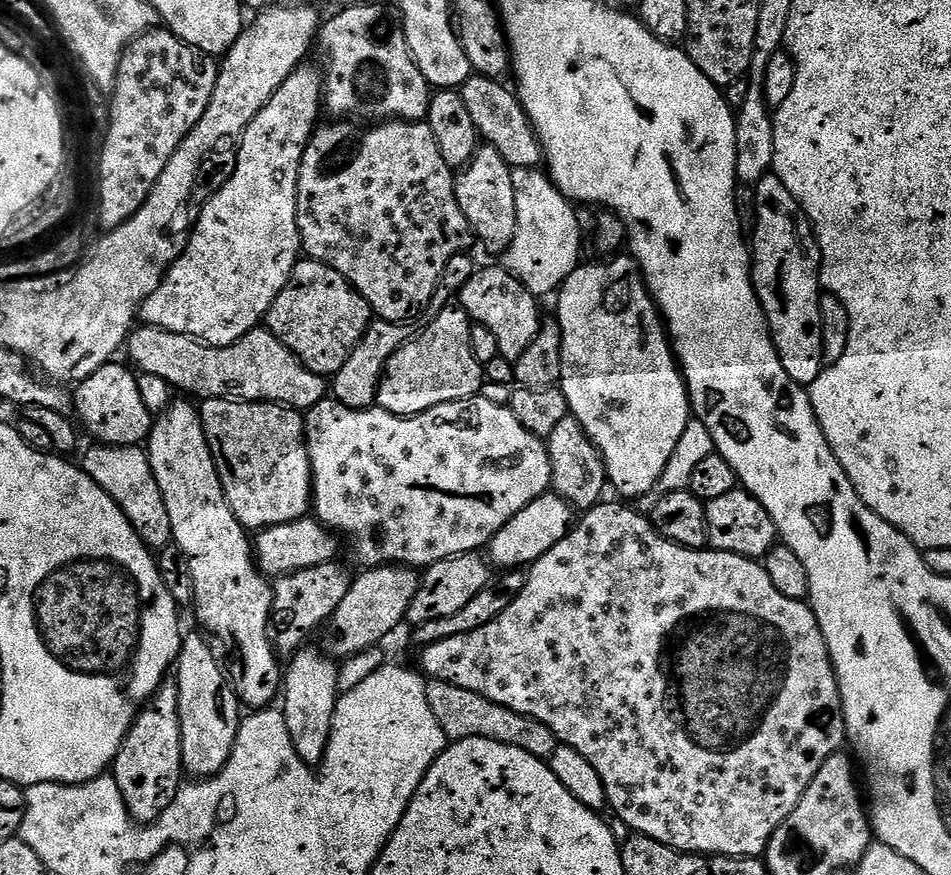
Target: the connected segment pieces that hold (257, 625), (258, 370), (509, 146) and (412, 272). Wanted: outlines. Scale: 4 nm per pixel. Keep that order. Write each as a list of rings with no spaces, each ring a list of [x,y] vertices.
[[[173,399],[164,409],[152,425],[152,432],[146,441],[146,453],[158,489],[161,490],[162,502],[166,504],[166,511],[170,516],[175,547],[182,550],[190,566],[190,578],[194,578],[194,609],[196,608],[196,616],[200,619],[199,627],[219,645],[222,652],[224,647],[228,679],[232,681],[232,688],[241,705],[248,710],[269,707],[275,701],[272,699],[275,696],[277,699],[282,692],[282,662],[270,635],[272,584],[269,577],[256,565],[254,544],[249,533],[238,522],[234,510],[230,510],[226,502],[216,463],[206,442],[204,421],[200,418],[199,407],[191,399]]]
[[[140,326],[129,335],[127,352],[127,359],[137,373],[157,375],[177,393],[200,402],[239,400],[250,404],[283,404],[286,408],[307,410],[326,396],[325,377],[311,372],[264,326],[250,330],[250,334],[238,338],[238,342],[221,348],[201,344],[193,336]]]
[[[473,74],[458,90],[470,119],[478,130],[481,141],[487,147],[498,150],[502,158],[513,168],[540,168],[544,159],[544,150],[536,136],[534,126],[520,105],[520,98],[511,87],[508,88],[499,79],[491,76]]]
[[[380,122],[369,127],[372,129],[361,140],[352,140],[351,123],[328,123],[332,124],[312,133],[300,163],[296,221],[303,255],[342,274],[379,319],[389,324],[411,321],[411,316],[423,313],[434,298],[446,262],[465,255],[474,244],[470,222],[458,206],[454,170],[446,166],[438,142],[434,142],[434,130],[426,122]]]

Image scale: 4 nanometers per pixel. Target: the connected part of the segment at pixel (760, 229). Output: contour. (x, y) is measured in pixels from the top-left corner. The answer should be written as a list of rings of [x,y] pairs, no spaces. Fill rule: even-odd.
[[[775,174],[763,176],[754,186],[756,192],[756,229],[753,230],[752,236],[750,232],[750,259],[752,261],[752,285],[760,299],[760,305],[764,311],[764,317],[768,320],[768,332],[772,336],[772,341],[776,347],[776,352],[780,355],[782,366],[786,370],[786,374],[790,374],[790,378],[796,384],[810,385],[815,382],[820,373],[824,371],[826,365],[824,355],[822,354],[822,314],[820,313],[820,298],[822,295],[822,285],[820,283],[820,245],[816,243],[816,233],[812,231],[812,224],[808,221],[807,214],[800,209],[800,203],[794,198],[794,194],[790,194],[790,190],[786,190],[786,186],[782,186],[782,182]]]

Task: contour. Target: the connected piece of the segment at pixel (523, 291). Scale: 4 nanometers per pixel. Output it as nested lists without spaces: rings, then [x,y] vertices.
[[[481,267],[466,282],[458,294],[459,307],[475,323],[486,326],[494,338],[498,338],[498,350],[507,360],[516,361],[526,354],[526,346],[534,342],[542,323],[537,297],[525,284],[521,284],[506,268]]]

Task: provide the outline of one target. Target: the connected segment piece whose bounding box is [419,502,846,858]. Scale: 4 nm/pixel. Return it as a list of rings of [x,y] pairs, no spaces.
[[[601,502],[596,507],[587,509],[581,515],[584,517],[581,520],[579,517],[575,521],[574,527],[566,534],[566,538],[562,538],[562,542],[558,542],[558,546],[554,546],[554,550],[546,550],[546,554],[542,554],[542,558],[538,558],[530,565],[526,572],[528,581],[526,586],[522,586],[522,594],[518,594],[518,598],[514,598],[514,602],[510,606],[506,606],[506,610],[502,610],[502,614],[498,614],[498,618],[494,618],[494,622],[486,622],[486,626],[473,632],[463,632],[446,640],[440,640],[438,643],[427,645],[421,651],[424,653],[420,656],[421,666],[419,665],[419,667],[428,680],[441,680],[442,682],[450,682],[454,686],[462,686],[462,690],[482,694],[482,698],[486,698],[498,706],[506,706],[518,714],[529,716],[546,725],[556,735],[560,744],[578,750],[578,754],[582,754],[582,758],[586,758],[586,762],[590,762],[590,766],[594,766],[594,770],[598,770],[598,778],[602,778],[602,786],[606,790],[607,807],[613,808],[617,818],[626,827],[632,828],[628,830],[633,833],[649,836],[654,842],[664,844],[667,848],[673,848],[676,852],[687,852],[698,856],[763,857],[768,850],[768,843],[774,830],[778,830],[778,826],[782,826],[782,822],[786,822],[786,818],[790,818],[790,814],[794,814],[798,802],[802,802],[802,794],[806,794],[810,782],[814,782],[814,774],[818,774],[818,770],[822,770],[824,763],[832,756],[837,755],[846,744],[844,711],[840,705],[836,671],[828,653],[826,638],[822,638],[822,630],[818,626],[816,615],[813,614],[811,607],[805,601],[786,598],[782,594],[778,594],[778,589],[774,587],[774,582],[770,582],[770,574],[766,574],[764,565],[760,560],[751,560],[745,556],[729,552],[684,548],[680,544],[675,544],[673,540],[665,540],[656,531],[651,519],[645,513],[643,516],[642,513],[635,512],[632,506],[625,506],[623,503],[620,503],[621,505],[608,503]]]

